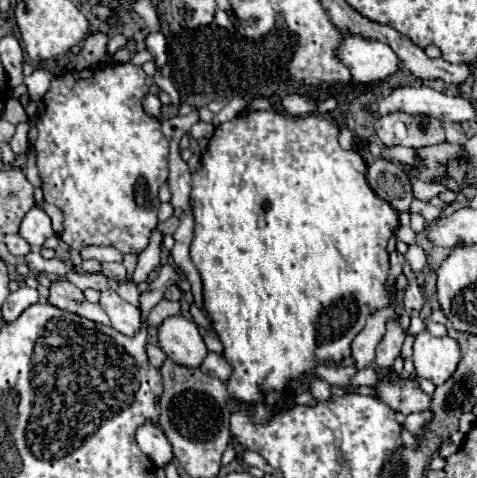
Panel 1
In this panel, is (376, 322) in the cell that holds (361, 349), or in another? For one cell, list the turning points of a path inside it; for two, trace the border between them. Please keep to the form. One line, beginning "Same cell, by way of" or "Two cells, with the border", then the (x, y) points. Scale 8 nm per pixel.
Same cell, by way of (371, 338)

